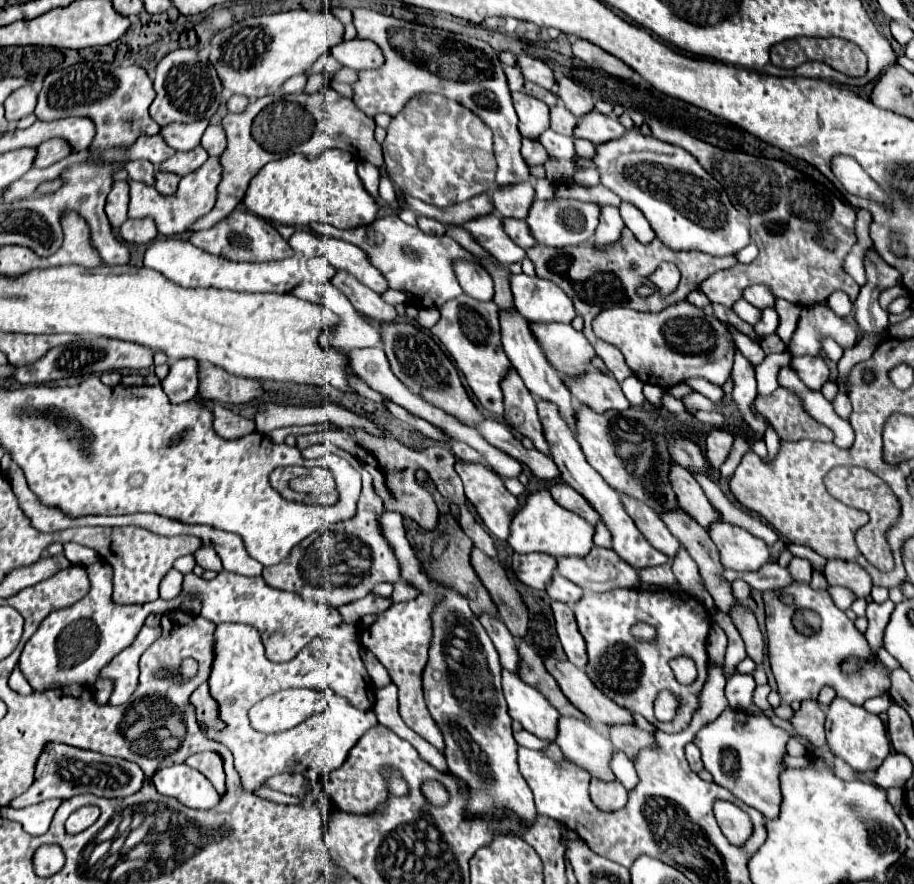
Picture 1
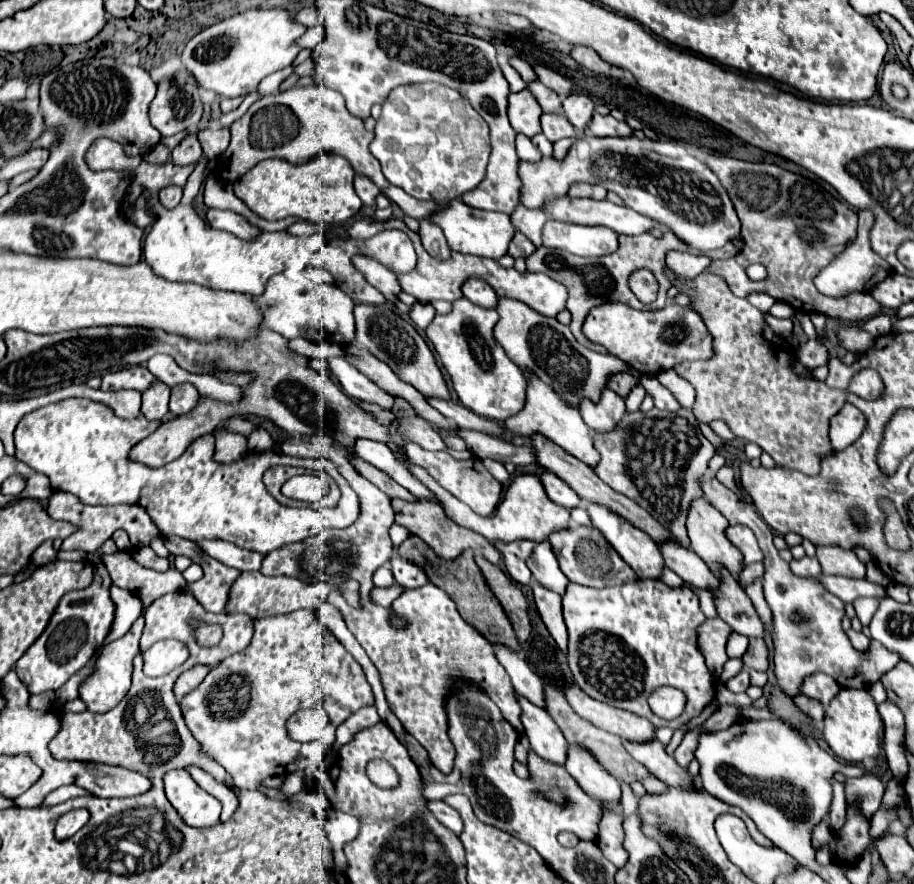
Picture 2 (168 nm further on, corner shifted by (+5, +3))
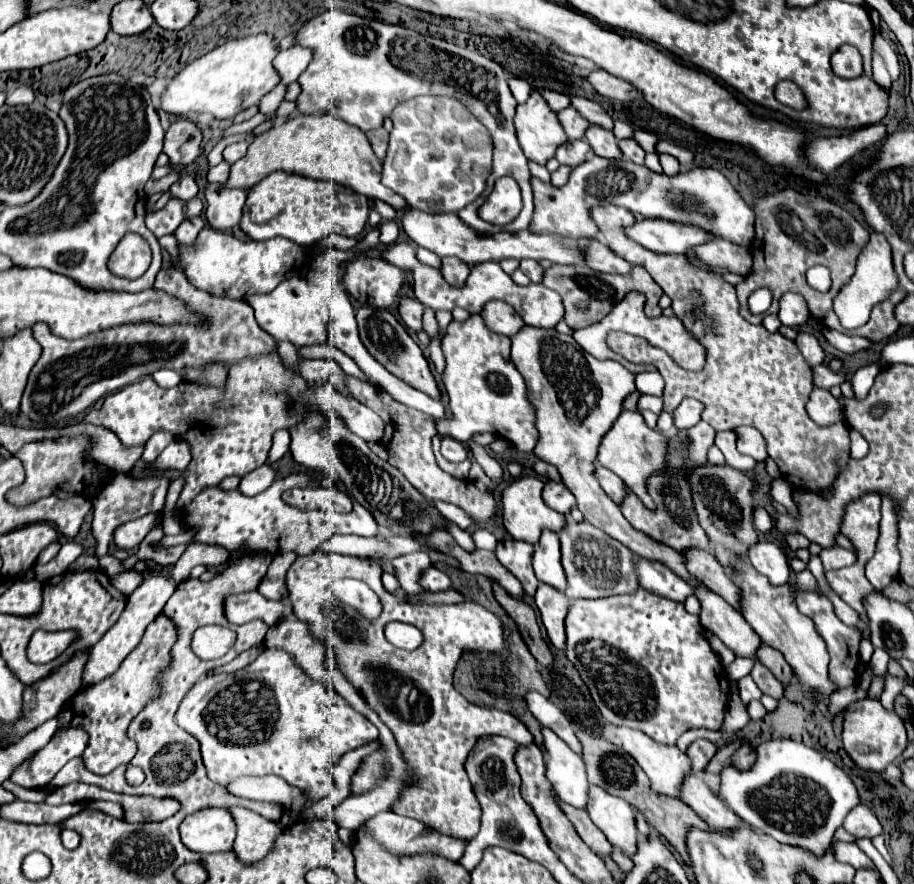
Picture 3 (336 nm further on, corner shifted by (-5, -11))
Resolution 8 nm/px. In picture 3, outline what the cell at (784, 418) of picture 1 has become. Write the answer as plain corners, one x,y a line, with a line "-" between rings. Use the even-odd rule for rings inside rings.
604,204
604,206
592,208
590,214
592,214
592,220
596,222
596,226
600,228
604,242
610,244
610,248
614,248
614,252
620,254
630,264
642,264
650,272
650,276
660,284
664,294
668,294
672,298
672,310
676,312
676,316
706,346
706,366
700,372
686,372
666,352
660,352
658,348
650,346
643,338
622,334
622,332
610,332
606,338
608,346
614,348
614,352
618,352
620,356
624,356
630,362
654,364
660,370
660,374
666,380
666,390
664,390
664,410
666,412
674,412
674,408
680,404
680,400
690,396
690,398
696,398
704,404
702,420
708,422
716,432
734,430
736,426
754,426
764,436
764,440
768,444
768,456
774,458
774,462
778,464
780,476
794,490
804,490
804,492
826,490
838,478
838,474
846,470
846,460
850,458
848,456
850,454
850,428
846,426
846,422
834,422
828,426
820,426
808,416
804,404
808,402
808,396
812,392
812,368
804,360
804,356
800,354
798,346
792,340
784,338
780,332
772,334
762,324
754,326
754,324
746,322
738,314
738,300
736,300
734,286
730,286
728,282
718,278
714,272
706,270
704,266
692,264
688,260
688,256
654,254
654,252
642,248
640,244
628,240
622,234
622,228
634,224
634,216
626,208
620,208
614,204

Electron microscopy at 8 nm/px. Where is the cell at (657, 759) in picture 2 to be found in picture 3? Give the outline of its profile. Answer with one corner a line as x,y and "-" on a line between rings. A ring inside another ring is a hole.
686,774
680,788
680,800
686,802
712,830
728,830
742,824
740,818
702,782
700,776

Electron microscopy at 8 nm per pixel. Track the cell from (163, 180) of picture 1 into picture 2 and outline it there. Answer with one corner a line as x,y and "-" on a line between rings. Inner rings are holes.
170,186
168,190
160,190
160,194
158,194
158,198
160,198
160,204
164,206
164,208
176,208
178,204
180,204
180,198
182,198
182,188
180,186

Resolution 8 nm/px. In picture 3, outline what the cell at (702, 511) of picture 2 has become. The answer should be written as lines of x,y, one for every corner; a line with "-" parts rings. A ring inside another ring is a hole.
738,560
734,564
738,572
730,572
730,578
742,588
742,616
746,622
762,636
762,640
776,650
780,650
786,658
786,662
792,666
792,670
798,674
798,680
804,688
804,692
810,696
812,690
818,690
824,694
824,704
828,704
828,696
836,690
836,686
828,680
828,652
826,652
826,642
822,636
818,636
818,630
814,628
814,622
800,614
796,604
794,604
794,590
790,584
784,586
774,586
770,584
762,574
754,572
750,568
748,560

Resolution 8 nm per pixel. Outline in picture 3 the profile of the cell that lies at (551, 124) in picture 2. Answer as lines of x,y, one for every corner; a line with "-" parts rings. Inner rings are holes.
568,140
564,142
558,150
556,150
556,160
560,164
568,164
568,166
578,166
582,164
590,154
590,146
586,144
586,140

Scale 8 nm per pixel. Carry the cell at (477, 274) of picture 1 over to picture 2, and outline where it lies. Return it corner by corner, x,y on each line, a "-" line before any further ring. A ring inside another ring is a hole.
470,278
468,282
464,282
462,292
464,292
464,296
466,296
470,302
474,302
476,306
496,308
496,302
498,302
496,292
494,292
486,282
480,282
478,278

